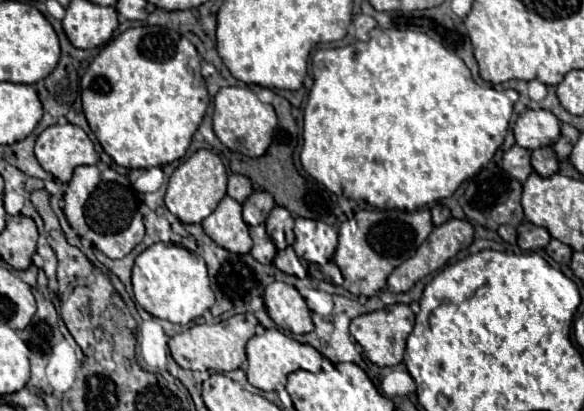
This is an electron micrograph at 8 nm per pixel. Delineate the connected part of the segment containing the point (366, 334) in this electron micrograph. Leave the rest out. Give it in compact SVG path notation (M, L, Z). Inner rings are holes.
M397 303L397 305L389 305L379 311L355 317L351 321L349 331L355 337L355 341L363 347L365 357L379 367L385 367L385 365L399 365L403 361L405 343L407 343L409 333L413 331L413 323L415 323L415 315L413 315L411 307Z

